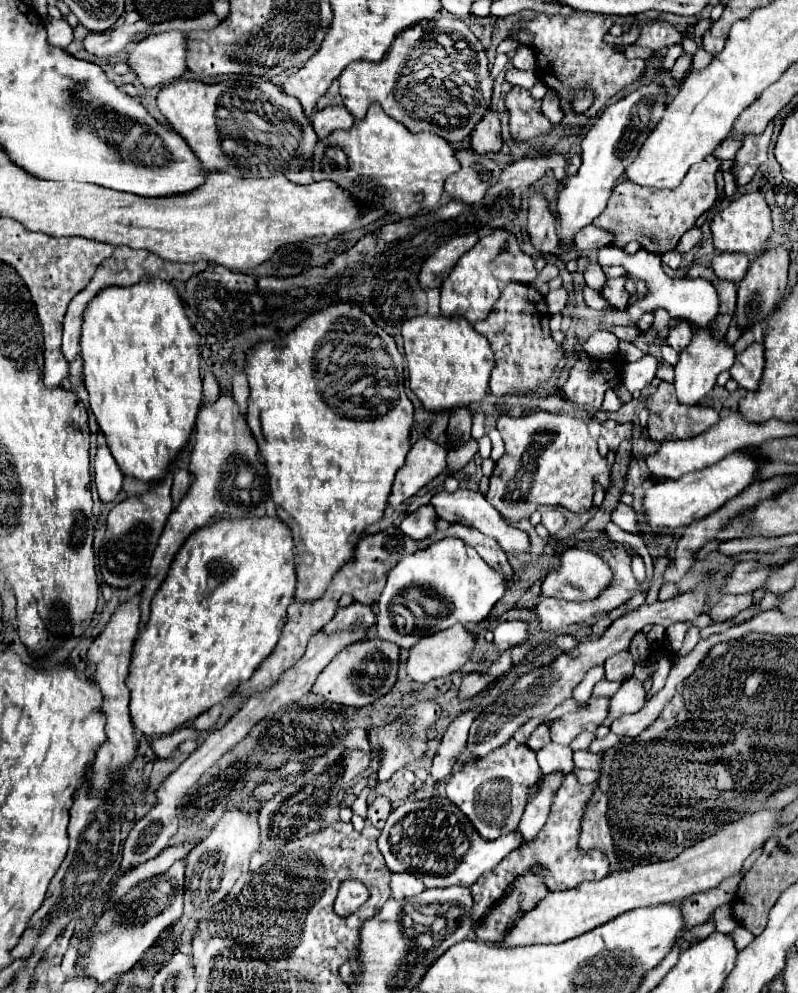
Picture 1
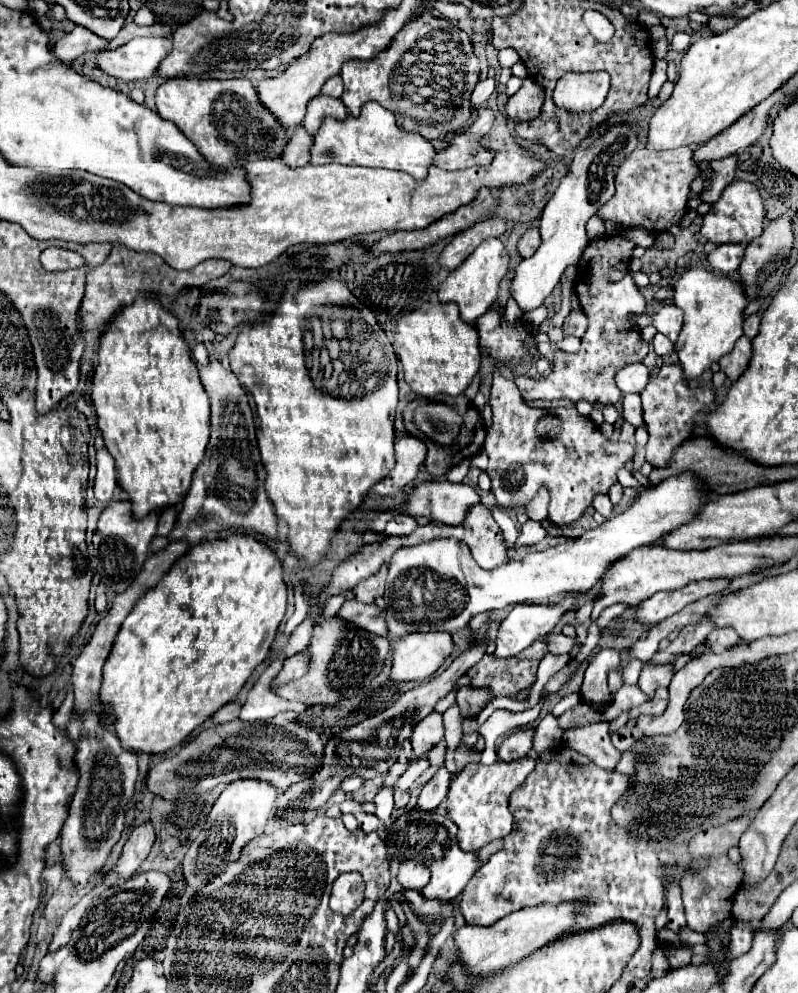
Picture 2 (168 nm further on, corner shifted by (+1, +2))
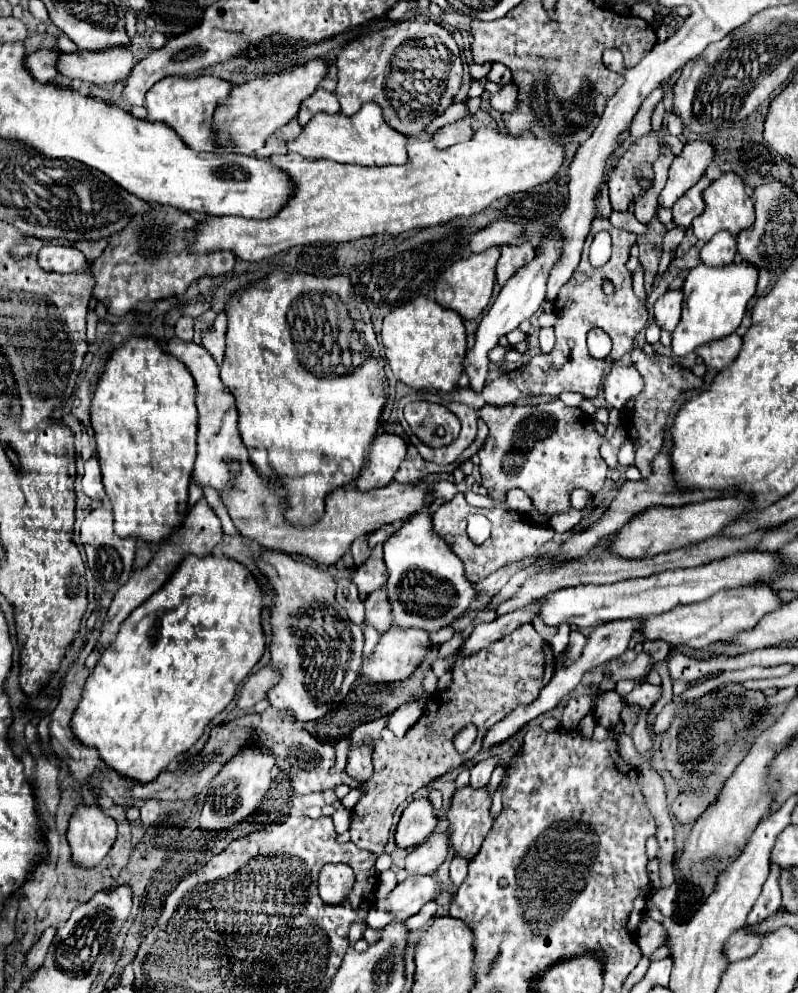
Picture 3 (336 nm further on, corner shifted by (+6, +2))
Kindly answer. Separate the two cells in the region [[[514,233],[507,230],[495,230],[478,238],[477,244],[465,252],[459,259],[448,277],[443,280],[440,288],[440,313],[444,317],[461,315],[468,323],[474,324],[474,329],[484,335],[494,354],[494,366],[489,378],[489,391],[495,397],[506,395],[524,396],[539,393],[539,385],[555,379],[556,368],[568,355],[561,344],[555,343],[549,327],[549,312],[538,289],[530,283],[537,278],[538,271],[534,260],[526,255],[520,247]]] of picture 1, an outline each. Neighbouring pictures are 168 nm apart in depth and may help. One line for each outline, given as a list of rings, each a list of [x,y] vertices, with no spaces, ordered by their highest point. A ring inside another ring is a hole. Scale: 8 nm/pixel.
[[[505,229],[495,230],[480,236],[477,244],[461,256],[441,284],[440,313],[444,317],[461,315],[470,324],[482,321],[489,316],[506,285],[514,282],[530,284],[537,278],[534,260],[521,250],[517,239],[514,233]]]
[[[514,282],[506,285],[493,309],[474,329],[484,335],[494,354],[494,366],[489,378],[489,391],[495,397],[524,396],[539,393],[539,385],[555,379],[556,368],[568,355],[555,343],[549,327],[549,312],[538,289],[531,284]]]

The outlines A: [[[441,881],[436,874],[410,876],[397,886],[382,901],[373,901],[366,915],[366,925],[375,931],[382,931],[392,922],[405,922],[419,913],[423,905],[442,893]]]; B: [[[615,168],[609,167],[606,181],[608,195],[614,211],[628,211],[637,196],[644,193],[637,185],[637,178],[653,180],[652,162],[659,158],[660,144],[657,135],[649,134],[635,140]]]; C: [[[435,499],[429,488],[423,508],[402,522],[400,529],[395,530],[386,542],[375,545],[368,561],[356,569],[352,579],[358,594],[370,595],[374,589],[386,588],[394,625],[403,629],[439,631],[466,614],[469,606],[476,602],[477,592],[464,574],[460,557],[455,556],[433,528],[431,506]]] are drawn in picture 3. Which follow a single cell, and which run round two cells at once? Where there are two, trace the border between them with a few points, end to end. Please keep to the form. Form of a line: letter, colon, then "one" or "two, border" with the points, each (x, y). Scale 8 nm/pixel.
A: one
B: one
C: two, border (384, 542), (383, 563), (387, 570), (384, 587)

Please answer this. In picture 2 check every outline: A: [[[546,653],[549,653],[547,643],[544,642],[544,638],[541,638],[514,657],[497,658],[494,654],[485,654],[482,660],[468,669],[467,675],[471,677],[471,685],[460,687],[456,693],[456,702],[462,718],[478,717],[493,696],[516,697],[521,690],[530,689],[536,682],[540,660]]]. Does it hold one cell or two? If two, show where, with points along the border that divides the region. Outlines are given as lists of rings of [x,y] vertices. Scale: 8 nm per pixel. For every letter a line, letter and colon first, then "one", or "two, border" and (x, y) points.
A: two, border (470, 685), (487, 686), (493, 695)

